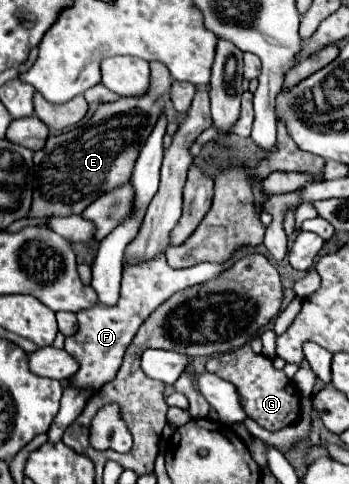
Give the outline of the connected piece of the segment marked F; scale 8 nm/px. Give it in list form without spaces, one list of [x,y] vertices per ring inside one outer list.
[[[160,254],[158,260],[150,260],[150,262],[136,264],[136,266],[126,266],[124,278],[122,278],[120,300],[114,308],[96,304],[90,310],[82,310],[76,314],[78,316],[78,332],[74,336],[68,336],[66,346],[64,346],[66,352],[70,356],[74,356],[80,364],[80,370],[74,374],[74,380],[70,380],[70,384],[82,386],[82,388],[92,386],[98,390],[100,386],[110,382],[110,378],[114,378],[114,374],[118,372],[118,368],[122,364],[122,356],[124,356],[126,348],[130,346],[136,330],[148,318],[150,312],[154,312],[172,294],[186,290],[190,286],[208,282],[208,280],[214,280],[224,270],[226,268],[216,262],[200,262],[200,264],[184,268],[184,270],[174,270],[166,264],[164,254]]]

